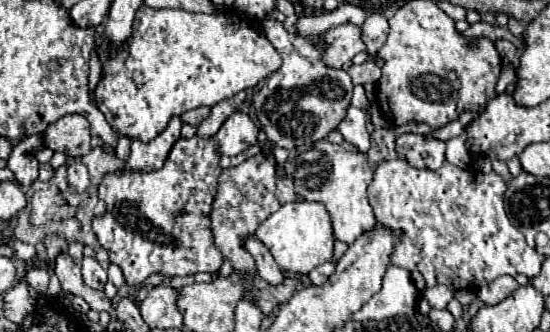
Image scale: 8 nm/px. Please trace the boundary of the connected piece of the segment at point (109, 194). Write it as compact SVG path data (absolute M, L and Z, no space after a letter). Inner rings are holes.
M193 136L189 140L181 138L175 142L173 150L169 152L167 160L165 160L165 166L161 170L155 170L155 172L131 172L131 170L121 170L121 172L115 172L115 174L107 174L99 186L99 198L105 200L107 204L107 212L101 220L93 220L93 232L99 240L99 244L109 252L109 260L113 264L117 264L123 274L125 274L125 280L129 286L135 286L139 288L151 274L163 274L163 276L193 276L197 272L219 272L221 264L223 264L223 254L215 248L213 244L213 238L211 238L211 220L209 220L209 214L211 214L211 202L215 198L215 192L217 192L217 180L219 180L219 174L221 174L221 166L219 166L219 154L215 152L215 142L213 138L209 140L203 140L199 136Z

